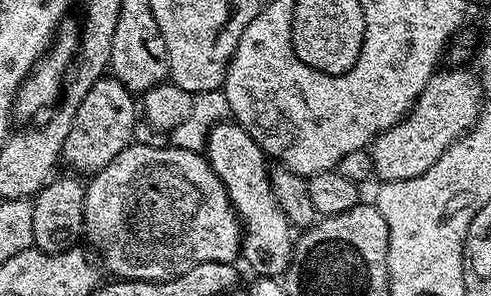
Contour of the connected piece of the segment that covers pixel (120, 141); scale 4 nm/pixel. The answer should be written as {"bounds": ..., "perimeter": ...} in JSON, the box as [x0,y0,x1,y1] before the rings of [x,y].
{"bounds":[62,77,138,177],"perimeter":[[[114,77],[95,81],[78,107],[74,125],[70,125],[70,133],[66,136],[62,159],[73,167],[69,167],[73,172],[84,177],[97,175],[106,169],[106,165],[110,165],[110,161],[114,161],[114,157],[118,157],[118,153],[122,153],[122,149],[134,142],[135,135],[132,134],[136,131],[138,103],[132,99],[135,99],[133,92],[128,91],[126,85]]]}

